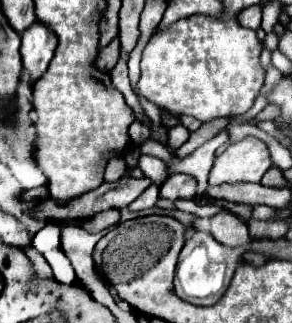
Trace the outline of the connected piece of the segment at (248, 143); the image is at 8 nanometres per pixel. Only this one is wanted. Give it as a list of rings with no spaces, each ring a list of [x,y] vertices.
[[[246,137],[238,143],[232,143],[214,159],[208,185],[258,183],[270,167],[272,161],[266,143],[256,137]]]

